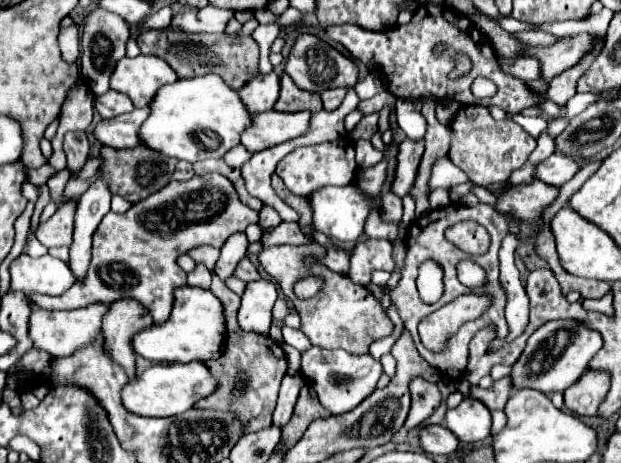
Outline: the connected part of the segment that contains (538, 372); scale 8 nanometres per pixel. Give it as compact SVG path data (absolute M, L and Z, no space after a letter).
M553 320L541 326L533 336L527 340L527 348L523 350L521 358L511 368L513 386L521 388L535 388L543 394L563 392L571 384L575 384L581 374L587 370L591 358L601 350L603 338L599 332L591 330L583 322L573 320Z

